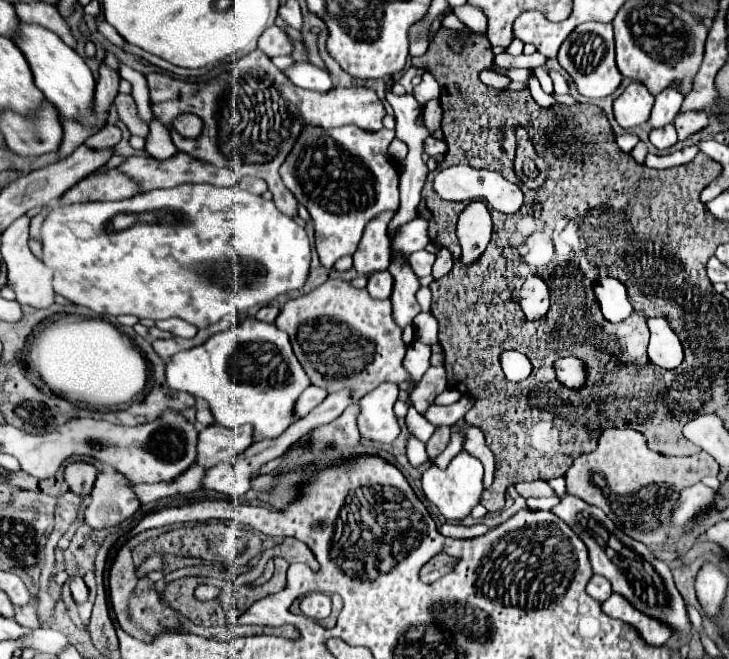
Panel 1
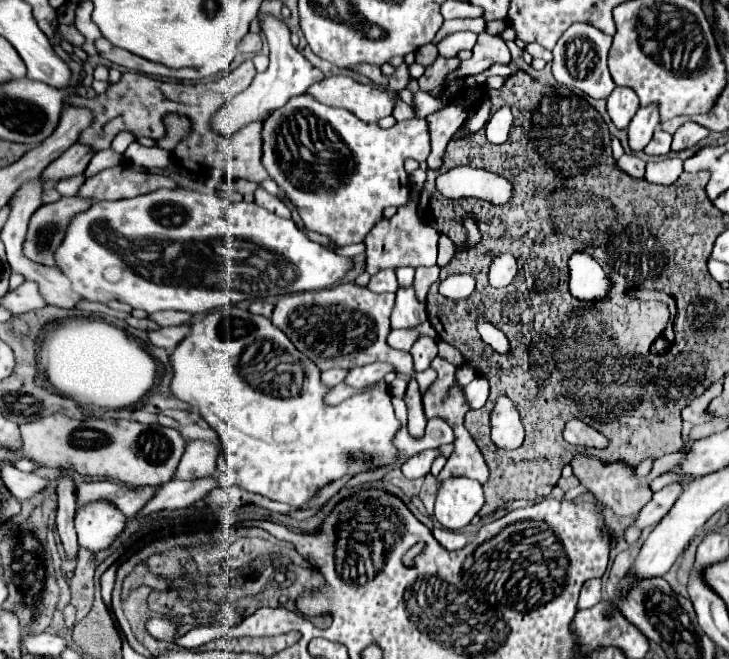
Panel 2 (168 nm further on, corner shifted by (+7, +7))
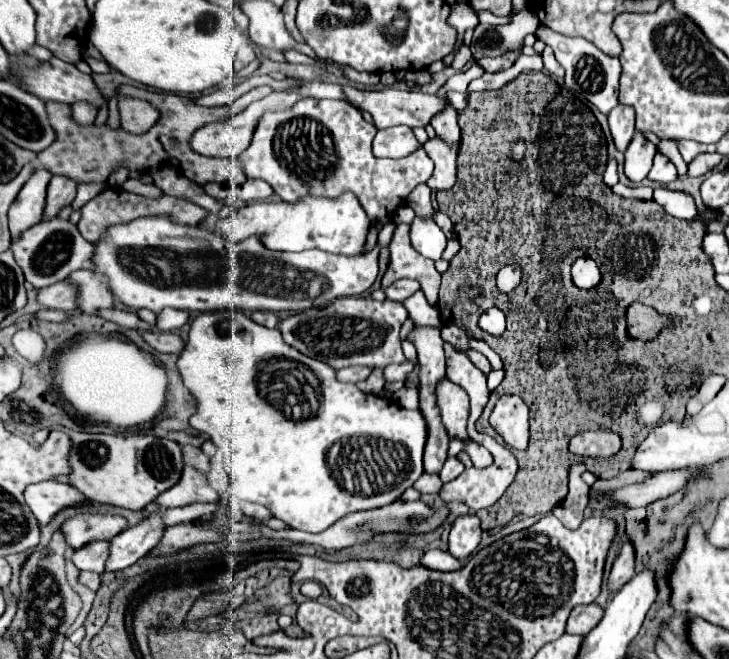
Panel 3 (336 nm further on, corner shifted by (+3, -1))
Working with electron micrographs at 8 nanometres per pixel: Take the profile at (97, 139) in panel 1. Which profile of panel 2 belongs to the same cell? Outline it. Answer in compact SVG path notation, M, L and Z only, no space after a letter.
M74 144L60 158L56 158L52 164L48 164L48 168L44 168L40 180L52 180L56 184L64 178L78 176L86 170L92 156L94 156L92 148L88 148L84 144Z

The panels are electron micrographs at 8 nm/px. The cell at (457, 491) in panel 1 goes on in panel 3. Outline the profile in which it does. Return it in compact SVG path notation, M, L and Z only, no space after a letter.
M474 512L460 514L452 522L448 544L450 554L458 560L468 560L472 552L476 552L480 542L480 518Z

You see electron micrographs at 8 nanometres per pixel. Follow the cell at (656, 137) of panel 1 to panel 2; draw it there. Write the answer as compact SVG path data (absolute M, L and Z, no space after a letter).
M656 130L652 137L652 142L644 148L644 152L652 158L664 158L668 152L670 152L670 142L672 142L672 136L664 130Z

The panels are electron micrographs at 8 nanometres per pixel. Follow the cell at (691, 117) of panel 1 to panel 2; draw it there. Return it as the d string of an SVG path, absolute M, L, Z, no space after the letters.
M686 122L676 134L674 134L674 140L672 140L672 150L674 152L680 152L680 150L686 150L686 148L692 148L696 146L702 138L706 138L710 132L694 122Z

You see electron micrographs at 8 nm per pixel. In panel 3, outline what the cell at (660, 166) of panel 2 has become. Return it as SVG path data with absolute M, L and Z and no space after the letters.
M656 188L654 190L654 200L672 216L682 218L682 220L690 220L698 214L696 210L696 202L692 198L692 194L682 192L682 190L668 190L668 188Z

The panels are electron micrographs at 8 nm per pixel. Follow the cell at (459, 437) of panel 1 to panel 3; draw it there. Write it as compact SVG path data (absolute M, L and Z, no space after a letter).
M448 458L448 460L444 462L444 466L442 466L440 480L442 480L442 482L450 482L450 480L458 478L462 472L464 472L464 466L462 466L456 458Z

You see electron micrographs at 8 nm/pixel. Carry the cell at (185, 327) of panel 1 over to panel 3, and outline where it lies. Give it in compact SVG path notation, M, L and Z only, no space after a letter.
M166 308L164 312L158 314L158 330L162 332L174 332L178 328L182 328L186 322L190 320L190 314L188 312L180 312L180 310L172 310L172 308Z

